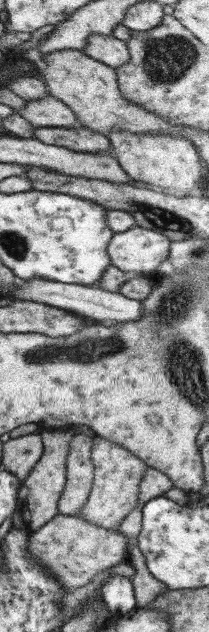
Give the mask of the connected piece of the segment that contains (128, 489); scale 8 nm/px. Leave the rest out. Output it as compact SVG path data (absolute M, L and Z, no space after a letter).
M97 435L93 437L90 458L93 464L91 489L78 516L93 525L116 530L137 505L139 484L147 466L121 445L112 444Z

